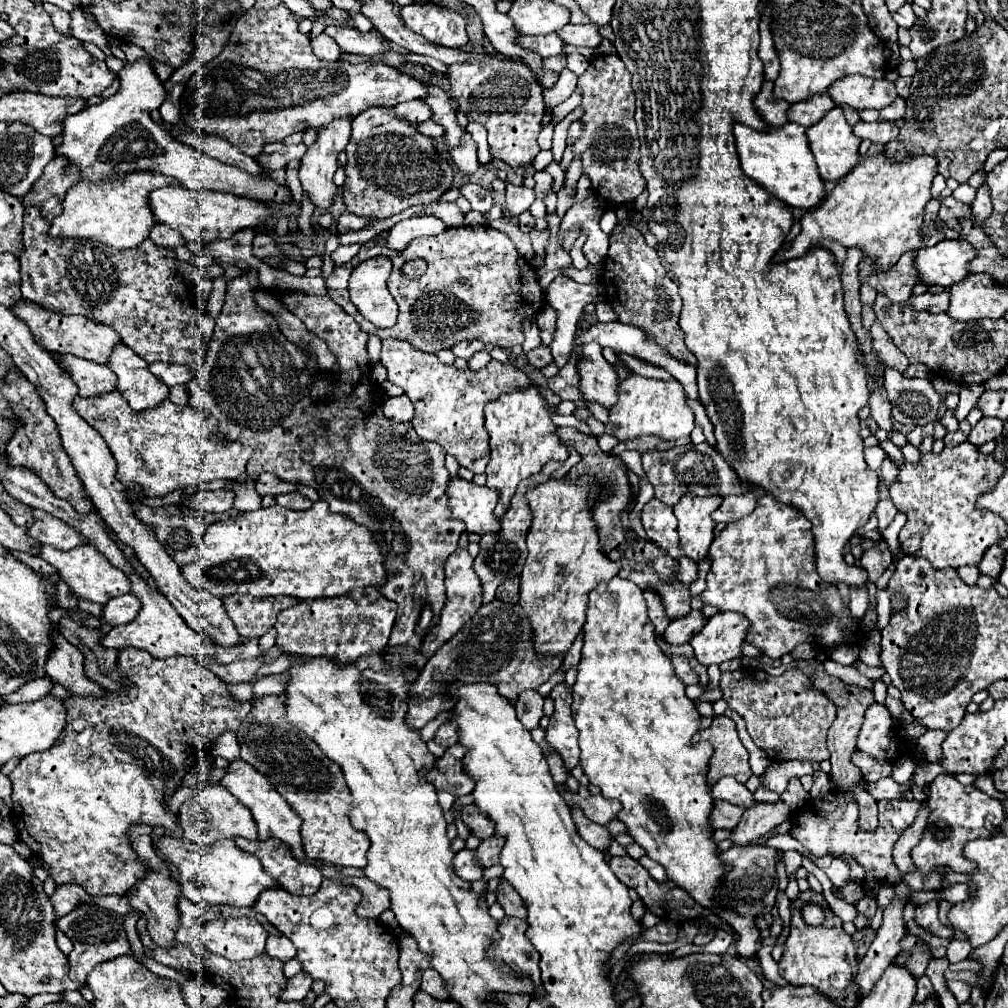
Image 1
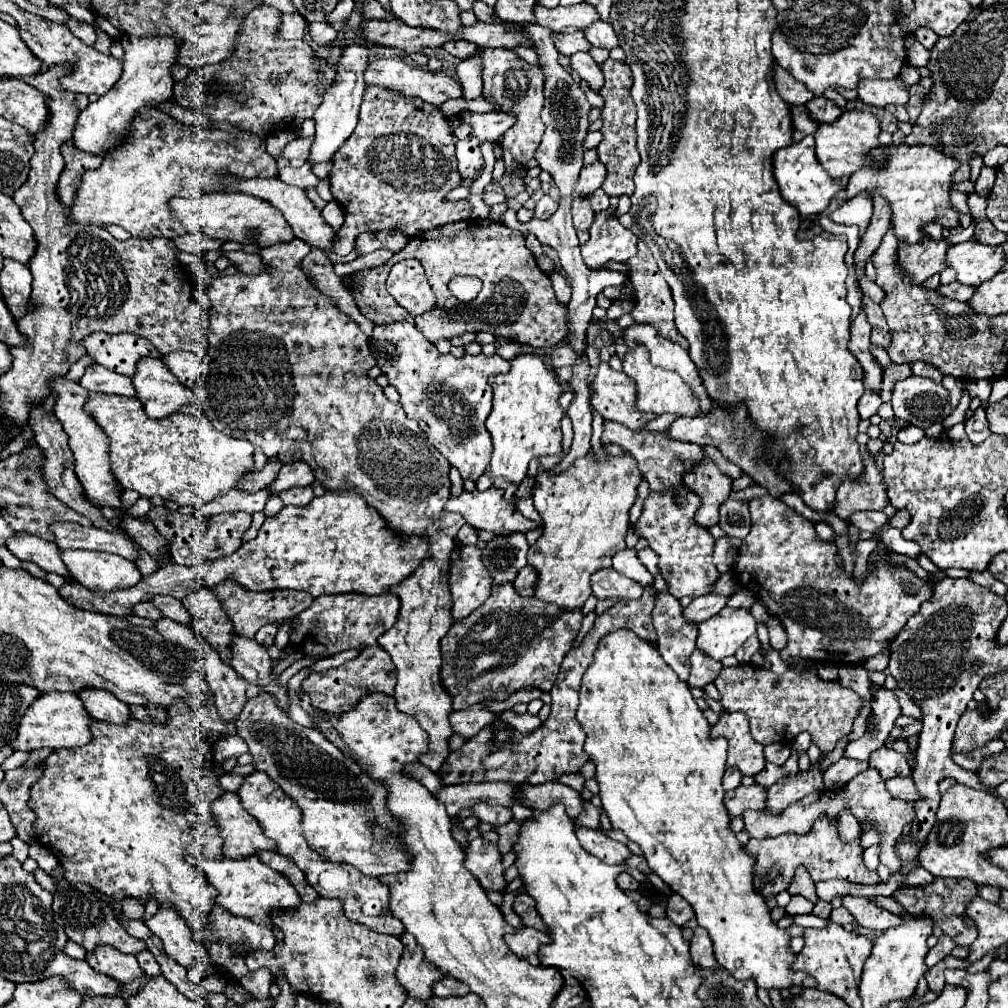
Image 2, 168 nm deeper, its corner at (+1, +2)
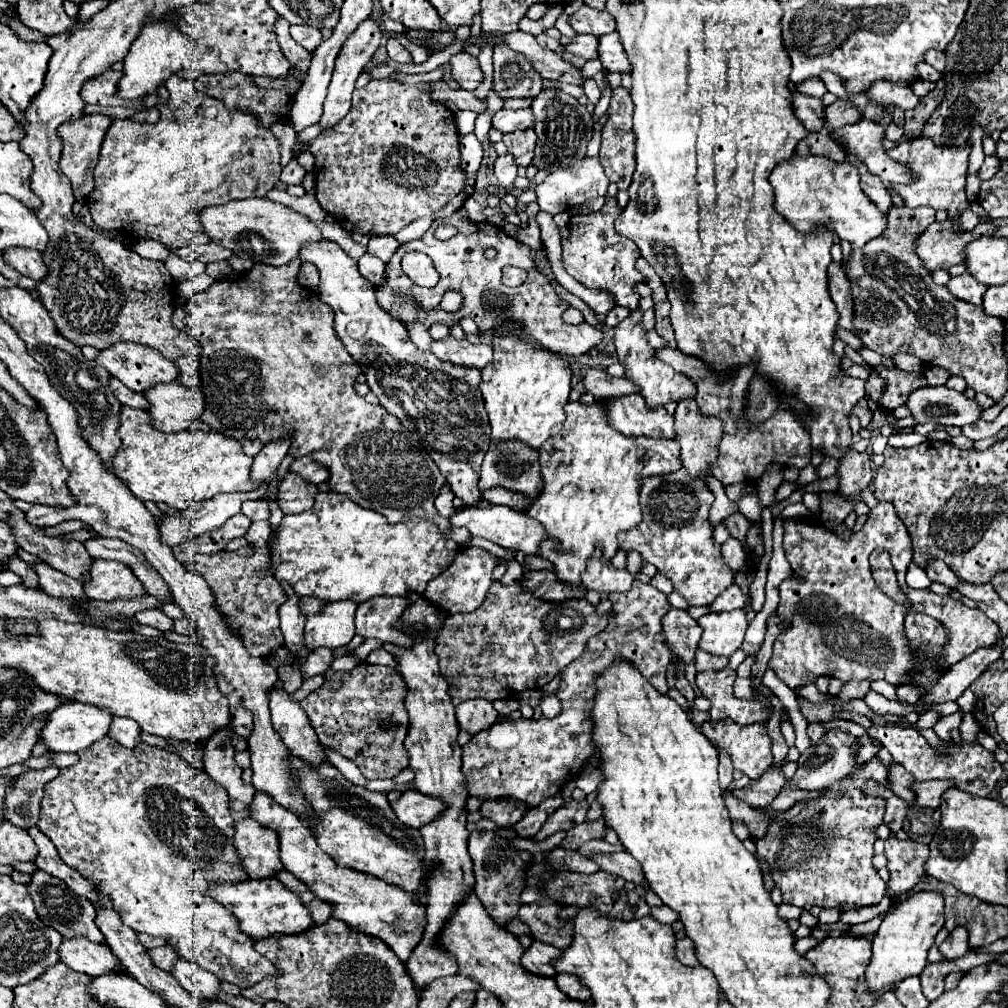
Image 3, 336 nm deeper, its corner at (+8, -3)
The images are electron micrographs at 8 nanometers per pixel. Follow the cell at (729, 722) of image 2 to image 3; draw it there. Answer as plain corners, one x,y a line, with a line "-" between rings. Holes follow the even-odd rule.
733,720
705,722
701,732
719,748
731,754
735,770
741,770
749,778
761,778
771,766
771,738
767,734
767,722
751,726
739,726

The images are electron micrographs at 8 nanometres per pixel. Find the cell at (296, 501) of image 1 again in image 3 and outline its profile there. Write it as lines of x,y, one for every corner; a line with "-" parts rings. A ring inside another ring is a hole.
287,472
279,484
277,504
283,514
301,514
305,510
311,510
317,492
319,490
315,484
307,482
295,472

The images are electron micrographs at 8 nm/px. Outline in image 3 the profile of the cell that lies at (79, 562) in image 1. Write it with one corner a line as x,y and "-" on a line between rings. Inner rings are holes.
93,560
91,580
85,584
85,594
91,600
113,602
119,598
141,598
147,592
139,578
125,564

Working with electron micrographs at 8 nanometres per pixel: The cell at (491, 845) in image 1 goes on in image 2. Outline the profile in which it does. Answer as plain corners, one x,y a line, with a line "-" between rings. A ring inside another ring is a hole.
510,821
510,823
506,823
506,825
502,825
502,827
496,829
496,833
498,833
498,843
496,845
498,845
500,855
506,855
512,849
512,845
516,843
518,829
520,829
518,821

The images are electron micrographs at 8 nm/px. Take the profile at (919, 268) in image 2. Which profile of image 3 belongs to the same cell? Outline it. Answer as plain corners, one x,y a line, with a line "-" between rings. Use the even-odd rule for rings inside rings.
953,220
933,222
915,242
917,256
923,260
927,270
951,268
963,262
963,250
967,242
973,240
973,234
955,230

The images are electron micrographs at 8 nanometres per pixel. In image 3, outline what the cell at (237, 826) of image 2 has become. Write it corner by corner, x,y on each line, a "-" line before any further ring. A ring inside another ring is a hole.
253,818
235,826
235,848
251,878
269,878
283,870
279,860
279,838
271,828
263,828

